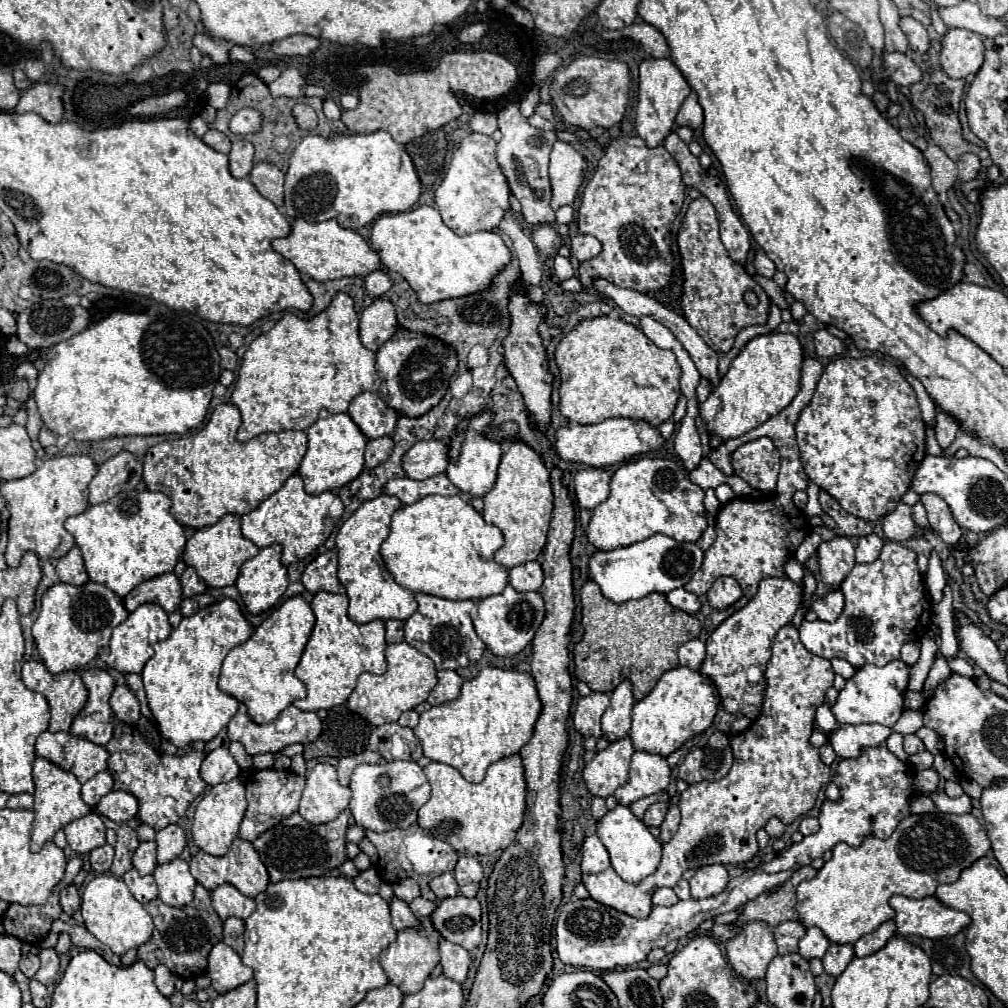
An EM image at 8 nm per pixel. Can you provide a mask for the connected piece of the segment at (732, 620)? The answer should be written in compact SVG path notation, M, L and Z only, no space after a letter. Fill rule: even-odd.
M786 577L762 579L758 585L756 597L752 597L746 607L742 607L740 611L732 613L728 619L724 619L708 637L708 641L706 641L708 651L706 651L706 659L704 659L700 671L716 683L726 711L746 715L752 721L760 715L762 695L748 693L746 669L752 665L766 669L776 631L780 627L792 623L792 617L802 603L802 593L804 593L804 587Z

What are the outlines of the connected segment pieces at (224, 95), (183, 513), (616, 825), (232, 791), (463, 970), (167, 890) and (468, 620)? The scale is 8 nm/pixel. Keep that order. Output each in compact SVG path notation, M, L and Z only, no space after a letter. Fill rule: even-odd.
M212 83L208 87L208 103L214 109L224 109L231 95L232 88L226 83Z
M231 397L228 403L220 403L214 409L210 423L204 429L200 429L198 433L170 439L170 441L158 443L148 449L148 453L144 457L144 477L142 479L146 481L150 491L160 491L170 497L172 517L180 525L192 527L192 529L204 529L204 527L214 525L226 513L234 513L234 515L250 513L252 509L256 509L260 505L260 501L264 501L272 493L276 493L284 485L284 481L298 471L300 461L306 453L306 433L304 431L264 433L264 435L254 437L248 443L238 443L236 431L238 431L240 423L242 423L240 411L236 405L232 405Z
M616 805L610 809L602 819L598 819L598 829L596 829L598 839L604 843L606 851L610 853L610 861L614 871L628 883L638 883L644 877L652 875L660 863L662 857L662 843L650 835L646 825L638 821L632 811L624 805Z
M240 777L214 785L210 793L200 797L200 803L196 807L194 823L192 823L194 843L210 855L218 855L218 857L226 855L232 841L238 837L238 827L244 819L246 807L248 807L248 803L246 803L246 795L244 795L244 781Z
M440 941L440 963L444 967L444 975L462 983L468 975L468 965L470 965L470 955L464 947L450 943L450 941Z
M176 857L170 863L158 865L154 871L154 879L158 883L158 899L172 907L184 907L192 901L194 893L194 877L190 875L188 863Z
M416 593L416 601L416 613L404 621L404 639L408 645L426 653L436 669L468 667L482 657L486 645L480 641L472 625L472 617L477 614L477 604L473 600L450 600Z

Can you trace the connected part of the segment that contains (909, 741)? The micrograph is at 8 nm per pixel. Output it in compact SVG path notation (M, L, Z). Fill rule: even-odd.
M906 735L906 737L904 737L904 751L906 751L908 755L922 753L922 751L924 751L924 745L922 745L922 741L920 741L916 735Z

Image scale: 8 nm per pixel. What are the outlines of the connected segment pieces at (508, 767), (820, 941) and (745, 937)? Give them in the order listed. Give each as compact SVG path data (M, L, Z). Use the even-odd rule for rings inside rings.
M510 755L504 757L496 763L492 763L486 771L486 777L482 783L470 783L466 781L454 767L446 763L430 763L424 767L424 773L432 785L432 797L426 805L418 809L418 825L422 829L428 829L436 839L448 841L458 853L462 855L492 855L494 851L506 849L514 837L516 831L520 829L524 821L524 811L526 811L526 777L524 777L524 767L522 767L522 757L520 755Z
M810 927L810 929L806 929L806 935L800 939L798 953L802 953L802 957L806 957L806 959L812 959L812 957L822 959L828 945L830 945L830 941L826 939L826 935L818 927Z
M764 921L740 925L738 935L726 941L726 955L734 971L746 979L762 979L766 965L776 955L772 927Z

